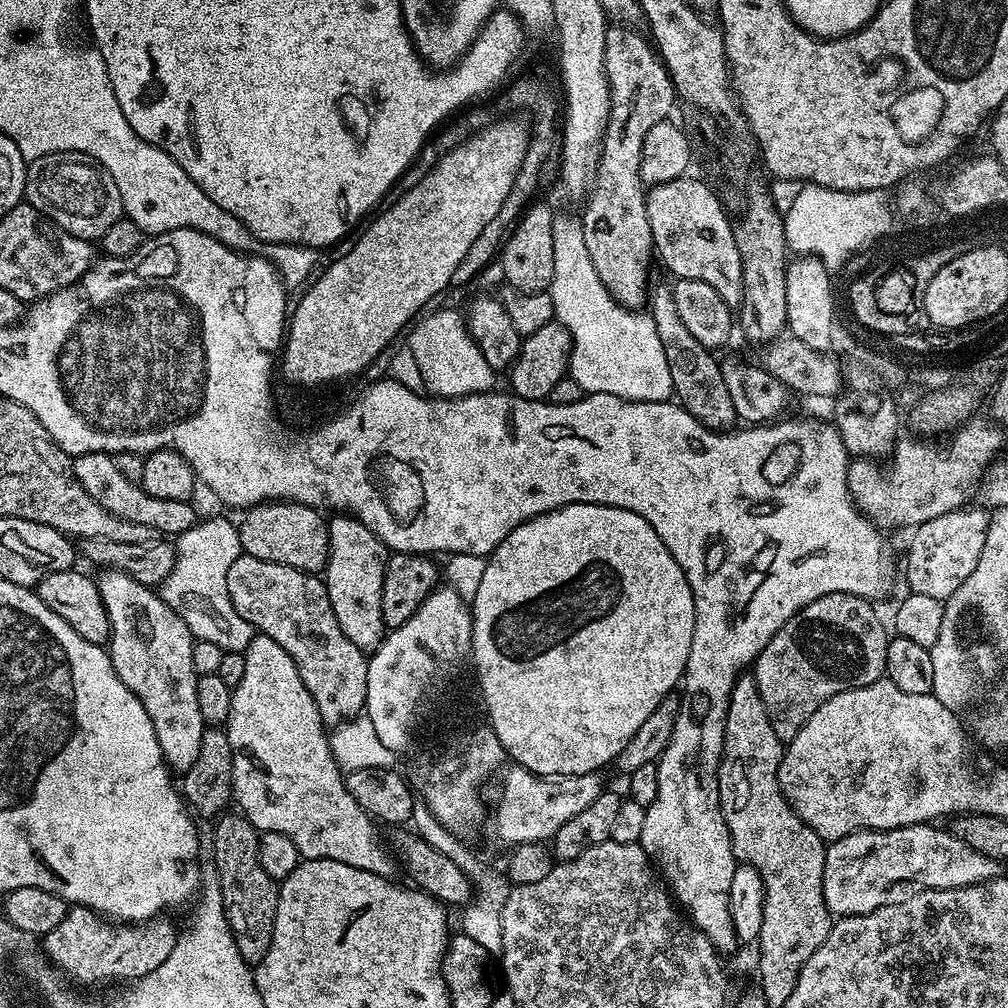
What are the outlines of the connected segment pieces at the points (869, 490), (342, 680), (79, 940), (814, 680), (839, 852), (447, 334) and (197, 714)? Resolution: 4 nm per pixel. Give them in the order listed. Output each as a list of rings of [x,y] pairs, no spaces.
[[[976,419],[961,423],[951,433],[953,436],[945,448],[939,448],[928,440],[915,440],[907,434],[901,435],[890,453],[892,464],[885,468],[880,465],[883,463],[872,458],[849,459],[846,486],[856,503],[856,509],[873,522],[885,520],[888,524],[909,526],[963,509],[971,501],[968,499],[971,496],[973,499],[979,493],[984,471],[1005,451],[1005,429],[991,419]]]
[[[242,554],[230,562],[226,590],[234,610],[257,633],[274,638],[294,658],[294,666],[298,666],[298,674],[302,674],[302,682],[310,690],[325,725],[335,726],[365,711],[368,656],[365,649],[354,646],[342,634],[319,575]]]
[[[72,906],[67,909],[65,917],[54,930],[50,930],[42,936],[44,942],[43,955],[65,977],[73,976],[76,980],[81,980],[84,984],[92,984],[95,980],[128,980],[124,982],[135,982],[141,976],[150,974],[150,970],[158,970],[166,958],[170,958],[170,950],[174,950],[178,928],[175,928],[164,918],[153,918],[143,922],[113,922],[98,912],[93,912],[90,908]]]
[[[826,594],[810,606],[798,610],[782,630],[766,642],[760,656],[754,662],[754,679],[758,686],[758,694],[762,698],[762,706],[766,706],[766,714],[770,718],[770,726],[774,726],[774,734],[778,734],[781,742],[787,742],[806,726],[810,714],[822,706],[834,694],[845,692],[851,688],[861,688],[881,679],[885,675],[886,646],[890,639],[890,632],[884,629],[880,616],[873,605],[861,596],[854,594]]]
[[[929,822],[894,830],[882,830],[881,832],[865,830],[843,836],[840,840],[831,841],[824,849],[822,894],[833,917],[861,916],[880,908],[886,902],[884,892],[890,891],[895,884],[920,884],[916,886],[924,890],[961,888],[994,880],[1001,875],[1001,861],[986,858],[986,854],[974,850],[974,846],[969,846],[967,842],[962,842],[962,838],[958,838],[947,827],[936,827],[940,826]]]
[[[452,308],[431,312],[424,314],[429,316],[421,315],[411,325],[406,338],[406,345],[414,352],[414,359],[421,370],[423,387],[433,397],[445,400],[493,391],[495,384],[492,383],[498,380],[497,373],[493,372],[490,362],[482,358],[480,347],[468,333],[465,317],[461,313],[459,316]]]
[[[104,570],[100,574],[98,583],[102,594],[102,606],[106,606],[110,622],[110,639],[106,651],[112,657],[114,670],[118,678],[126,682],[126,686],[138,698],[138,702],[146,706],[146,714],[150,714],[150,722],[154,722],[154,735],[158,737],[158,746],[162,746],[162,754],[169,769],[176,774],[188,772],[198,758],[198,749],[202,746],[202,734],[206,727],[202,710],[198,710],[192,632],[186,626],[186,622],[182,622],[182,618],[178,618],[178,614],[174,614],[174,610],[166,606],[159,591],[130,578],[125,572]]]

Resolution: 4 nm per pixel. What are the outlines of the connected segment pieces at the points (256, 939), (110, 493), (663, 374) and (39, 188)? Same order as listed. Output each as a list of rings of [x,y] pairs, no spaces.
[[[243,814],[228,815],[221,815],[212,826],[214,862],[218,866],[224,913],[234,934],[234,942],[244,961],[255,966],[266,958],[266,950],[270,950],[270,942],[274,938],[280,890],[277,881],[272,880],[270,874],[262,870],[262,862],[258,862],[260,833]]]
[[[91,452],[75,457],[72,461],[72,469],[82,482],[82,490],[102,506],[102,510],[110,510],[118,518],[126,522],[142,522],[142,526],[154,526],[165,537],[175,538],[182,535],[186,530],[195,528],[198,523],[198,515],[191,507],[193,506],[186,500],[175,500],[174,498],[154,498],[154,494],[146,494],[146,490],[139,484],[130,482],[114,466],[112,456],[106,452]]]
[[[553,215],[554,230],[554,278],[552,279],[552,310],[554,320],[562,324],[572,336],[572,353],[568,359],[568,376],[578,382],[585,392],[598,394],[614,394],[627,400],[659,400],[671,401],[673,387],[670,368],[667,366],[666,353],[662,350],[661,339],[658,338],[657,327],[649,313],[644,310],[624,308],[602,286],[602,278],[598,278],[598,270],[594,270],[594,262],[590,262],[590,250],[586,250],[584,226],[579,219],[572,216]]]
[[[55,152],[31,161],[22,180],[22,192],[28,195],[25,196],[27,203],[54,221],[60,232],[68,232],[89,242],[99,241],[100,236],[124,216],[124,200],[114,178],[110,178],[110,174],[93,156],[84,152]]]

